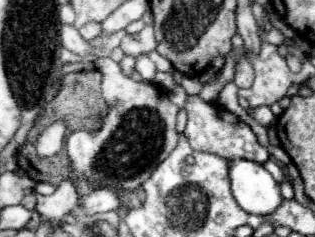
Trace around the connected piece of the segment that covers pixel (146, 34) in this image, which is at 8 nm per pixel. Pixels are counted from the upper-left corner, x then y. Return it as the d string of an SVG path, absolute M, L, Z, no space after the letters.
M145 26L139 34L131 34L125 36L121 40L121 48L125 54L129 56L139 56L139 54L147 54L153 52L157 48L157 40L153 36L153 26Z

